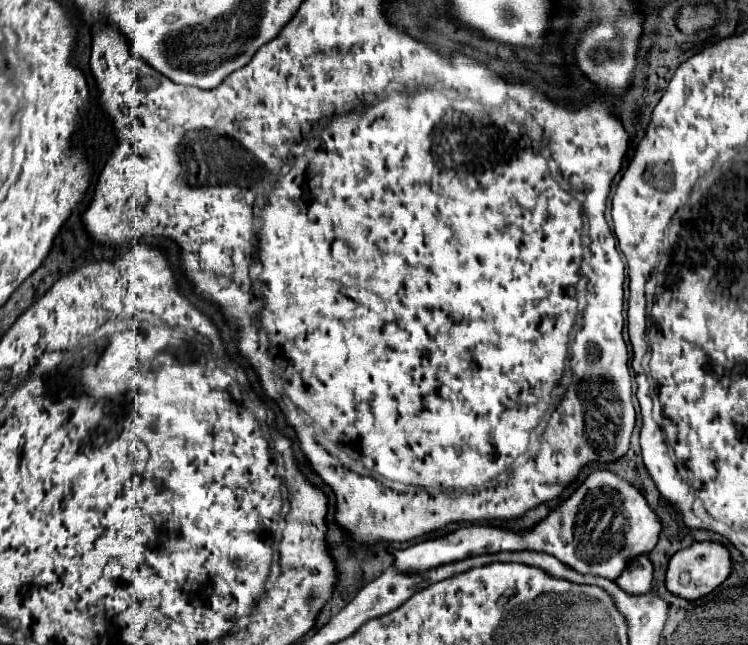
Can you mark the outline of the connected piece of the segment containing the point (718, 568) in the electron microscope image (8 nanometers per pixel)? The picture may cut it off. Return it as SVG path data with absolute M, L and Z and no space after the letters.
M694 542L670 558L666 572L666 588L686 600L698 600L716 590L732 570L730 550L722 542Z

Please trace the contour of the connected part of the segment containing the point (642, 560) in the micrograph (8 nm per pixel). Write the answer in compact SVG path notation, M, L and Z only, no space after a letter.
M646 554L636 556L624 572L618 576L618 586L630 594L644 594L652 588L652 572L654 566Z

